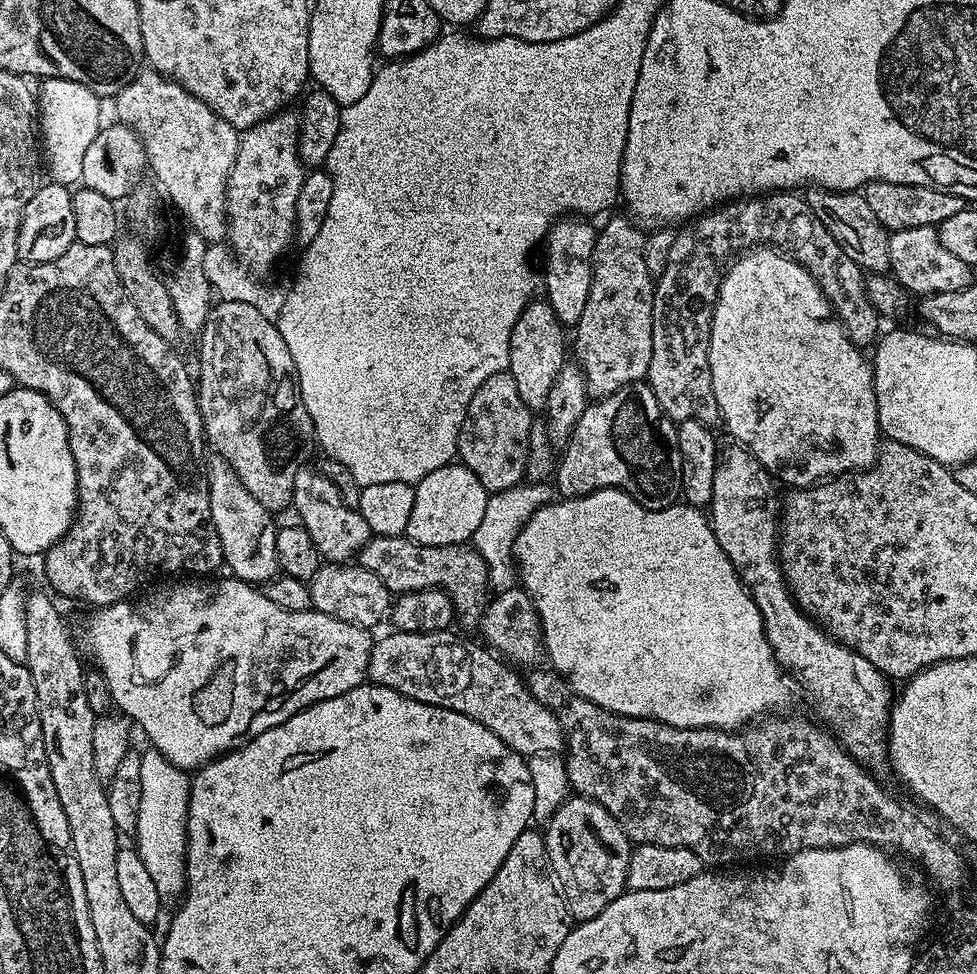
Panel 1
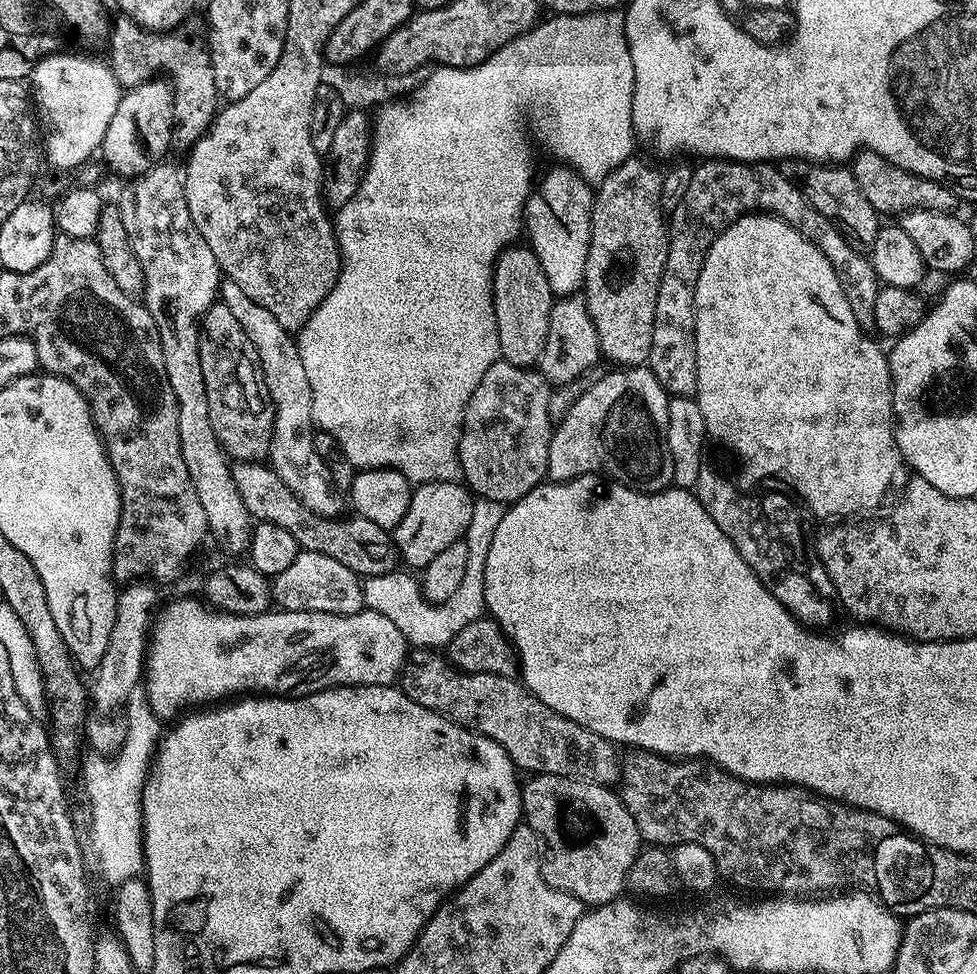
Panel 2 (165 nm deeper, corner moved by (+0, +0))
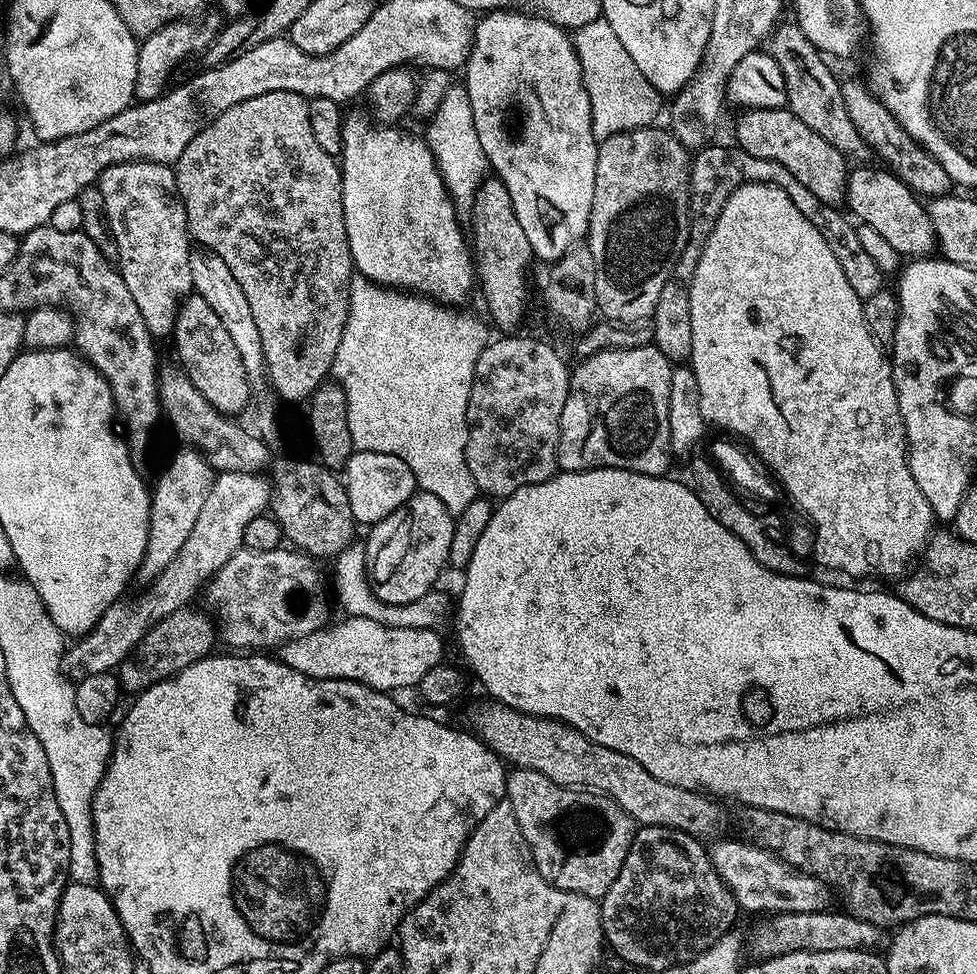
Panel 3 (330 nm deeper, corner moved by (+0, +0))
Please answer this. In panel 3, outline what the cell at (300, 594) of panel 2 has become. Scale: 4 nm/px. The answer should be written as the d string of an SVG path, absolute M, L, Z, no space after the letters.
M241 546L240 549L238 549L238 551L228 559L226 564L212 575L211 580L208 581L202 592L202 598L204 594L204 600L206 603L208 603L208 606L206 606L207 611L214 617L222 640L225 640L225 642L228 644L233 644L233 646L236 647L233 649L236 650L272 650L268 648L274 647L273 649L275 649L277 646L287 644L290 640L297 640L306 634L316 632L318 629L325 627L325 625L329 623L328 600L330 604L330 596L329 593L328 596L326 593L324 593L324 584L322 581L320 581L320 572L311 563L315 564L307 555L301 554L296 550L289 550L284 546L275 548L274 550L266 550L265 552L262 550L254 550L253 548L245 548Z

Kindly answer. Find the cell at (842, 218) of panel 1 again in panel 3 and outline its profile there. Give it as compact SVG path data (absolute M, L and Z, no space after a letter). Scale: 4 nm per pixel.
M787 107L750 108L739 113L736 120L736 140L740 151L758 158L762 162L770 161L790 170L794 178L820 198L824 204L836 206L844 200L844 186L848 183L849 161L841 152L834 150L826 138L814 134L802 118L798 118Z

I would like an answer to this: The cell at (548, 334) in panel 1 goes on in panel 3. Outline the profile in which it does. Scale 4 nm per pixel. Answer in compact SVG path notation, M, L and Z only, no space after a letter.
M486 178L482 181L472 199L470 211L470 248L474 253L474 276L478 288L484 291L484 304L493 322L501 328L499 331L515 333L528 308L528 263L534 260L532 247L526 234L522 234L522 226L518 226L510 194L500 180Z

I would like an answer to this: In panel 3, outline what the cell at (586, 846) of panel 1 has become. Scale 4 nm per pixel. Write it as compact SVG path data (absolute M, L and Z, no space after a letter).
M516 768L507 773L506 799L510 802L510 806L514 806L514 818L518 818L518 826L522 830L522 838L526 838L528 848L532 851L538 874L542 874L542 878L546 878L546 882L550 882L554 887L561 888L567 892L589 896L594 901L599 901L600 897L606 894L606 890L610 890L610 886L614 886L614 878L618 878L618 870L622 870L622 862L626 862L626 854L630 850L634 835L634 821L626 814L626 810L618 807L615 800L591 790L581 790L577 787L567 788L565 784L559 784L550 778L546 778L541 772L526 770L525 768Z

